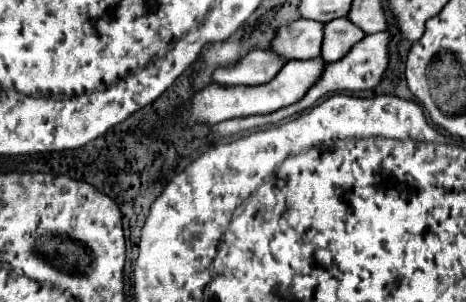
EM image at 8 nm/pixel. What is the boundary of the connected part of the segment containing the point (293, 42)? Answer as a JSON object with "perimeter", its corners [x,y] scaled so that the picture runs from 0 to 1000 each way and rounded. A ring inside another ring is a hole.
{"perimeter":[[[635,66],[618,86],[601,86],[579,139],[584,179],[609,199],[665,199],[687,185],[691,86],[674,66]]]}

